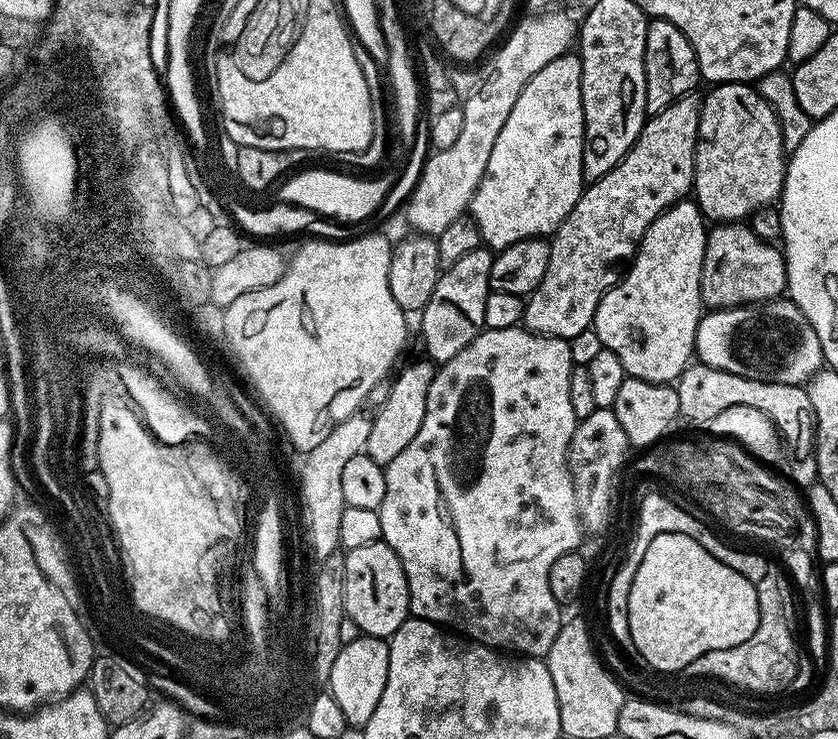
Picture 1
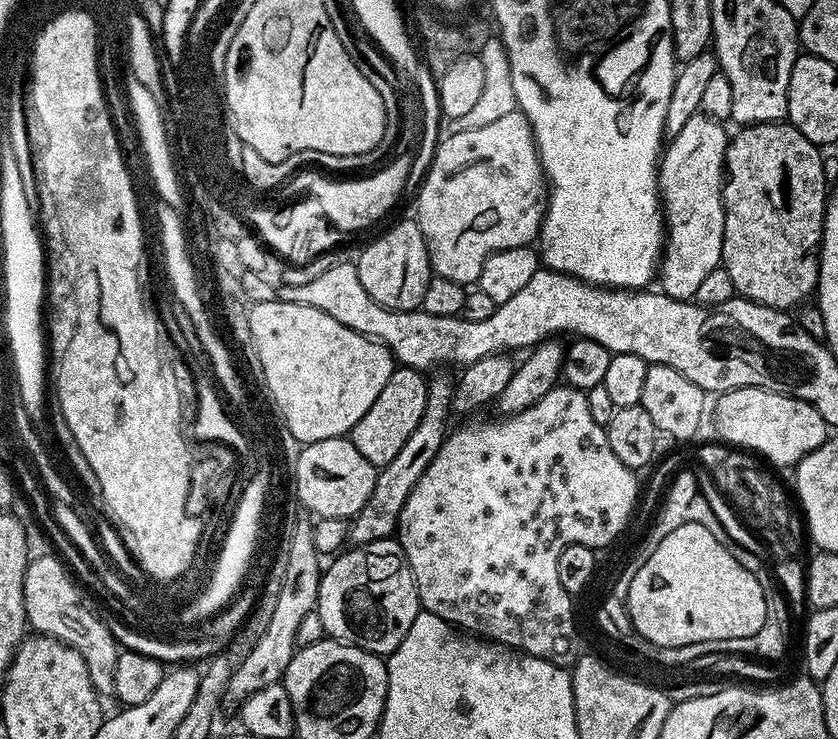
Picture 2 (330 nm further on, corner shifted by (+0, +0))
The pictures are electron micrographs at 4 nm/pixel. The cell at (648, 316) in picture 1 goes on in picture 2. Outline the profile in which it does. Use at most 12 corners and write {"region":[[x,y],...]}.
{"region":[[695,112],[667,141],[664,295],[722,264],[727,127]]}

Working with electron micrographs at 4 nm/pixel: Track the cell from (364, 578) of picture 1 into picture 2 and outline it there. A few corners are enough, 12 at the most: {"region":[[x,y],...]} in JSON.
{"region":[[399,539],[323,569],[325,633],[392,653],[422,611]]}

